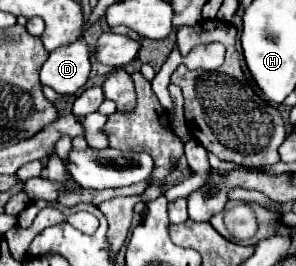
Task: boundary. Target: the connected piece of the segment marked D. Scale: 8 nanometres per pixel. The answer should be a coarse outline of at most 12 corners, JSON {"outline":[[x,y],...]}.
{"outline":[[86,39],[50,51],[42,85],[60,95],[82,89],[90,75]]}

